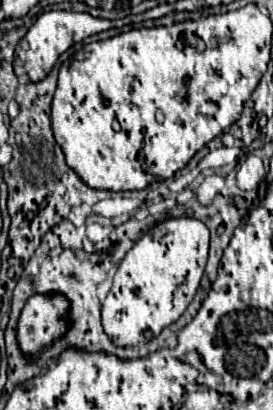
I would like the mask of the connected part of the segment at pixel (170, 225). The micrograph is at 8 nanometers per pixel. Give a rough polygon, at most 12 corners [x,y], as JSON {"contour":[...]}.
{"contour":[[168,219],[122,259],[102,303],[120,347],[174,323],[204,275],[210,231]]}

